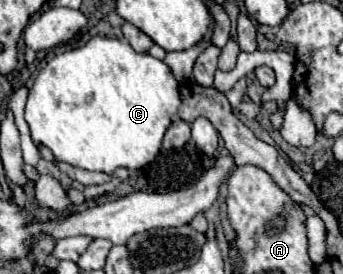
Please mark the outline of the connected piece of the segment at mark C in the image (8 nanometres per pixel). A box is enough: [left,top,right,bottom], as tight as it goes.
[25,36,181,170]

